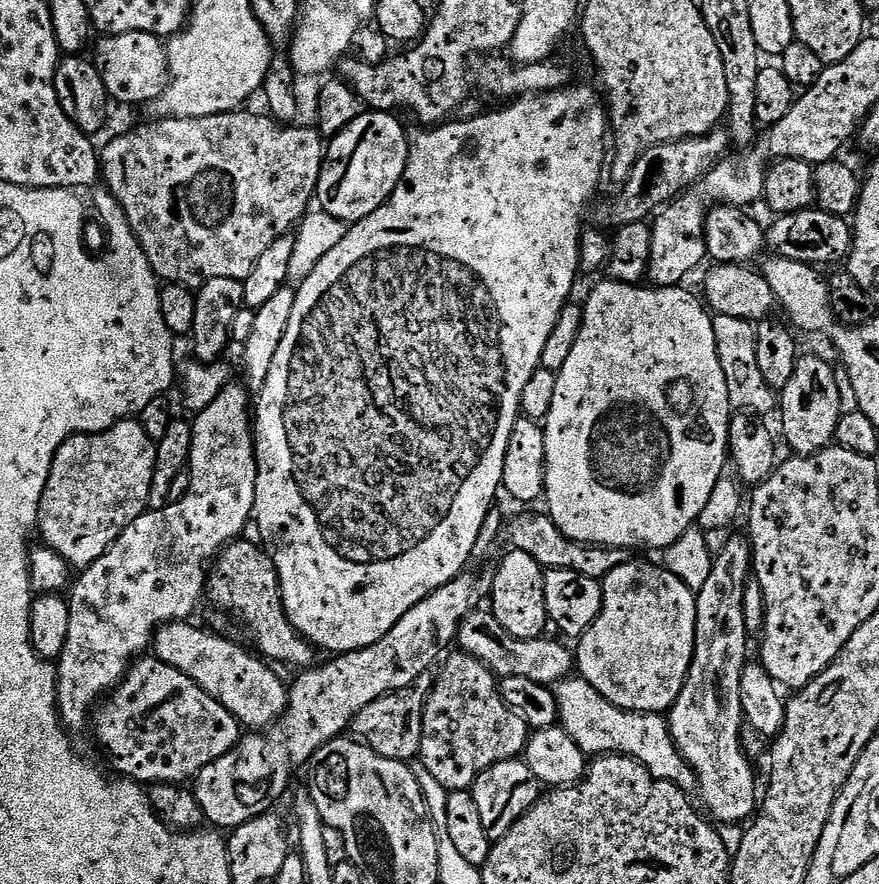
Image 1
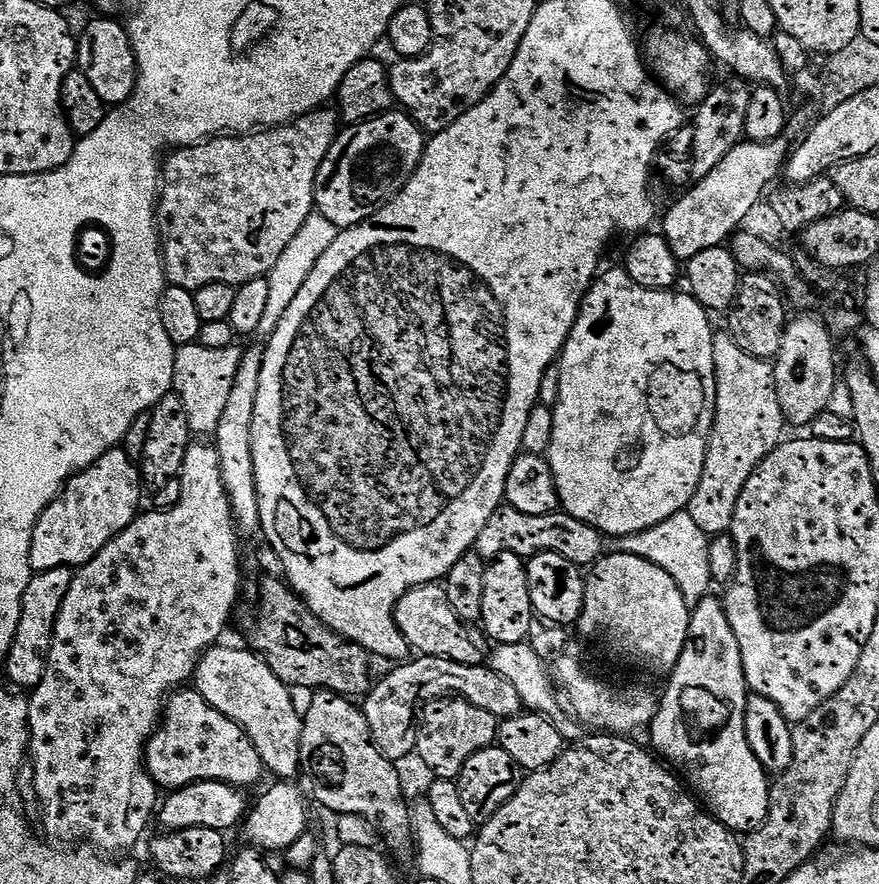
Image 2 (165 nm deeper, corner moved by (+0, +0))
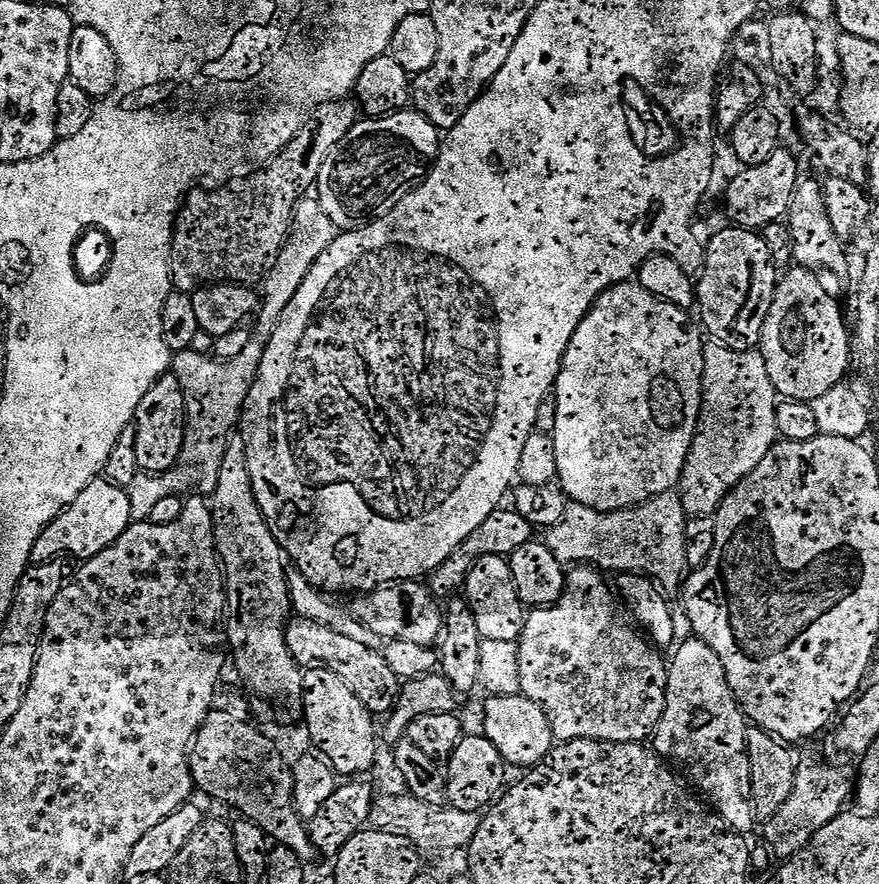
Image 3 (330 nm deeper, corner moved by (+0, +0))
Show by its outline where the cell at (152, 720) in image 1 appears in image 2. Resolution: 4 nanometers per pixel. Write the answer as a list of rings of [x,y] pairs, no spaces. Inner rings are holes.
[[[176,690],[167,697],[166,703],[162,709],[162,723],[152,733],[152,737],[148,740],[148,747],[144,749],[144,763],[149,774],[152,775],[152,780],[164,790],[175,790],[185,788],[187,784],[197,784],[199,780],[217,780],[223,784],[234,784],[241,790],[248,790],[251,784],[256,784],[260,780],[260,775],[265,775],[266,769],[262,758],[258,758],[258,750],[254,750],[254,746],[250,742],[250,738],[246,735],[236,723],[230,718],[226,718],[218,710],[214,710],[214,706],[206,698],[202,698],[202,694],[195,690]]]

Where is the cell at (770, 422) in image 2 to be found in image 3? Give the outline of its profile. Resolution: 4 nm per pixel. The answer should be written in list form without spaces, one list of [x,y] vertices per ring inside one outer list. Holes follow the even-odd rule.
[[[740,370],[740,384],[728,386],[726,394],[722,394],[720,410],[710,412],[701,407],[700,422],[696,430],[696,436],[692,440],[692,448],[688,451],[688,461],[684,463],[684,471],[681,472],[678,481],[678,491],[689,517],[715,517],[720,511],[722,503],[732,489],[736,488],[753,472],[766,458],[766,454],[778,442],[776,427],[776,410],[778,405],[778,393],[768,372],[762,370]]]

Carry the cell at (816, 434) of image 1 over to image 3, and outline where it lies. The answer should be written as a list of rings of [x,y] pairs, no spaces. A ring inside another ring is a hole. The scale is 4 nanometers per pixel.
[[[793,267],[793,272],[784,276],[780,285],[775,285],[767,320],[762,331],[762,359],[768,368],[777,393],[789,401],[811,402],[821,398],[827,391],[845,383],[848,363],[854,360],[854,340],[850,335],[850,324],[844,321],[840,304],[824,289],[819,275],[807,268]]]

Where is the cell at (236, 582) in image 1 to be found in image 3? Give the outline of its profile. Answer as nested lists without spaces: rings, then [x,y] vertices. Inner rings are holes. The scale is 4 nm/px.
[[[296,618],[287,625],[289,652],[301,666],[320,664],[321,669],[337,672],[354,690],[356,697],[373,714],[391,713],[402,695],[402,680],[386,662],[383,651],[376,651],[314,621]]]

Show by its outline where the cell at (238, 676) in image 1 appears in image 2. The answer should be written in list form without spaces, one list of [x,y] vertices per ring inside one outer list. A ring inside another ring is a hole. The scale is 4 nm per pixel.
[[[213,646],[204,653],[196,662],[194,673],[195,691],[202,694],[226,718],[230,718],[238,727],[250,738],[254,750],[258,750],[258,758],[262,758],[265,769],[269,773],[273,772],[276,778],[281,781],[291,781],[295,772],[301,771],[300,767],[300,739],[302,738],[301,709],[296,709],[296,704],[292,701],[293,689],[270,670],[268,663],[255,651],[244,648],[224,648],[225,646]]]

